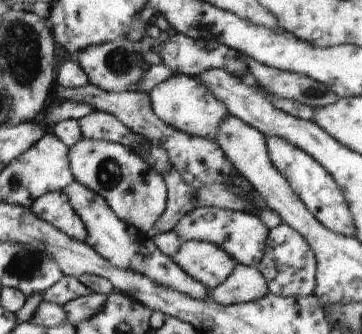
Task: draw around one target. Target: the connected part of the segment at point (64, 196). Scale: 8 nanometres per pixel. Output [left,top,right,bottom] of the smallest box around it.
[30,191,88,242]

